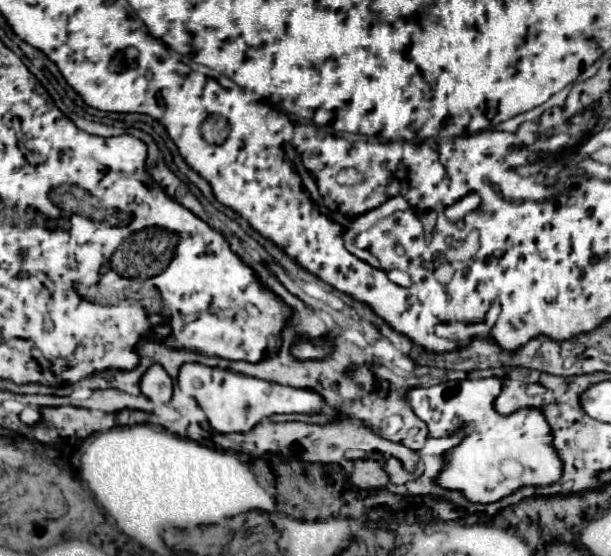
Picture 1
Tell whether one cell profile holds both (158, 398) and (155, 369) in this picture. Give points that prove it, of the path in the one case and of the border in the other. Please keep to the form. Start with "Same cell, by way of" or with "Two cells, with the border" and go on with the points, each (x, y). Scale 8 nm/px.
Same cell, by way of (154, 391)

